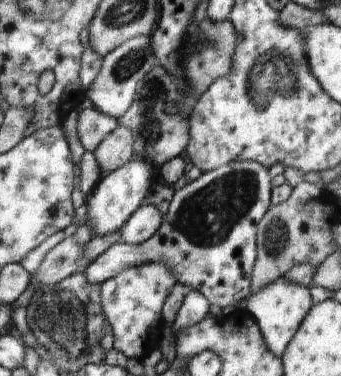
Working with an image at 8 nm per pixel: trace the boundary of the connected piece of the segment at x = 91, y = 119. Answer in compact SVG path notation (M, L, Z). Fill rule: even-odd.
M89 108L79 110L77 134L85 151L95 152L96 147L106 136L118 126L118 121L98 109Z

